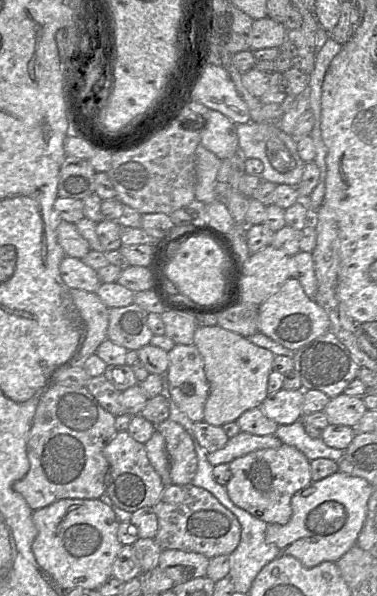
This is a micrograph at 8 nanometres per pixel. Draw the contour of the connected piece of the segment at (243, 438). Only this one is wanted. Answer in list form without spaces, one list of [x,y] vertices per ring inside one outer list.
[[[240,431],[234,437],[229,438],[223,448],[208,453],[207,459],[213,466],[222,463],[229,464],[232,460],[250,452],[260,449],[279,448],[281,445],[283,445],[283,443],[275,434],[253,435],[248,432]]]

